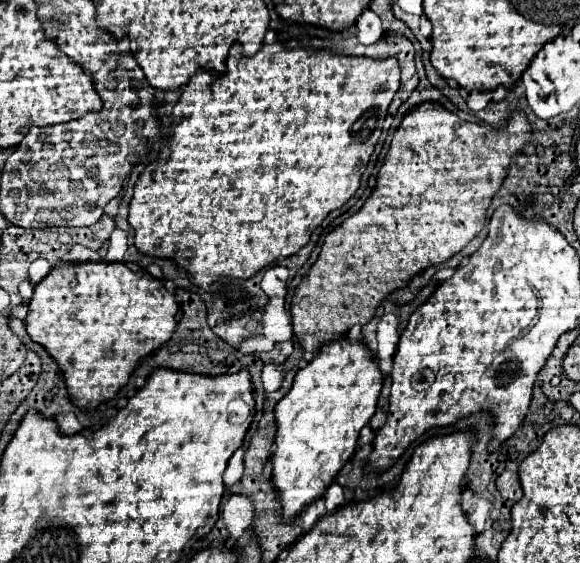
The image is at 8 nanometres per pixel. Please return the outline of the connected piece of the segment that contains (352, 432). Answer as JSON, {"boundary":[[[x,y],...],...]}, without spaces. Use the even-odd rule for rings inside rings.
{"boundary":[[[345,335],[339,337],[337,341],[325,343],[325,347],[319,349],[317,357],[309,361],[307,367],[297,371],[291,391],[275,407],[277,435],[273,447],[273,485],[277,487],[283,503],[281,509],[283,521],[293,519],[311,501],[321,497],[323,491],[333,483],[339,469],[351,459],[351,455],[355,453],[359,431],[369,423],[369,419],[375,413],[381,385],[383,375],[379,365],[375,363],[371,349],[361,341],[357,343],[349,341]]]}

